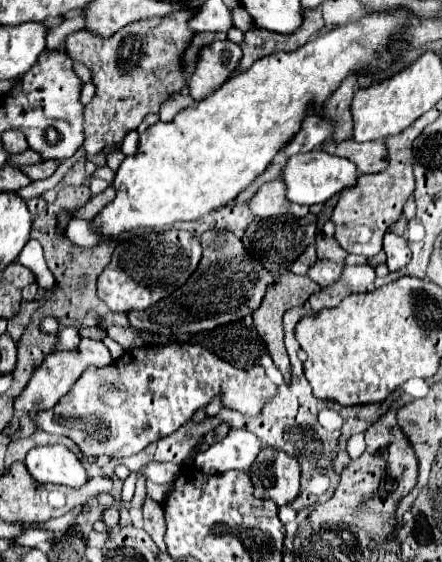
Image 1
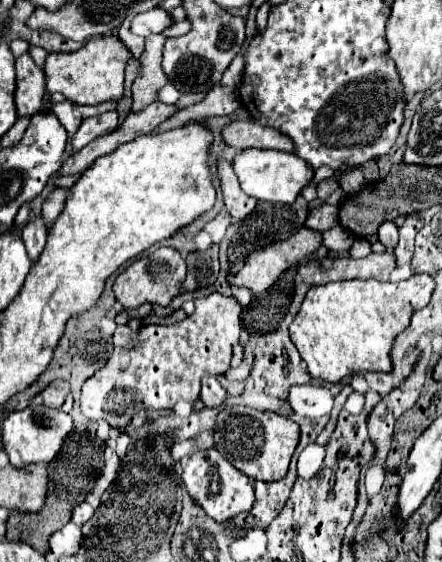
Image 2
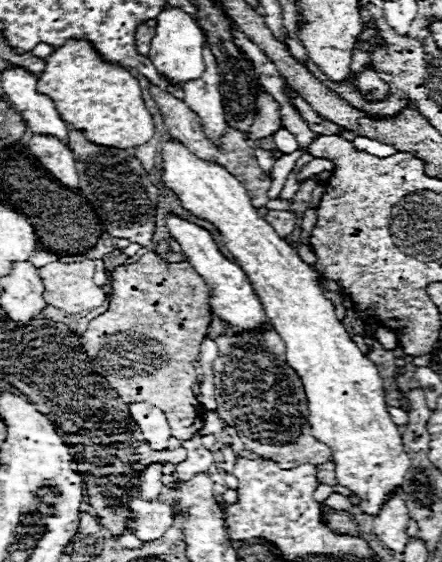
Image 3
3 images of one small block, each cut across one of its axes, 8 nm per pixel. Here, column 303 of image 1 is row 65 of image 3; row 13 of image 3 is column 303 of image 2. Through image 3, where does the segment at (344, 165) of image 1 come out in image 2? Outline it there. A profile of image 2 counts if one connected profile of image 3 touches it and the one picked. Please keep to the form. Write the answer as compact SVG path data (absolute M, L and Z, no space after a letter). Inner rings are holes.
M246 148L238 152L232 160L232 168L240 180L242 190L262 202L280 202L280 204L292 204L296 196L300 194L302 186L312 180L314 170L300 160L292 152L280 152L280 150L256 150L256 148Z

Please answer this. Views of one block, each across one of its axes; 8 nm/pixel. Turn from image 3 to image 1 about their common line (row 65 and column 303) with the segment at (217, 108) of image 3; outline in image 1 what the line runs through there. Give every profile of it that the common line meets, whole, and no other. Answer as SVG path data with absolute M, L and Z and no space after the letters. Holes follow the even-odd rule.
M272 180L262 184L250 200L250 210L260 218L270 218L280 214L294 214L294 216L308 214L308 206L298 206L286 200L286 186L282 180Z

